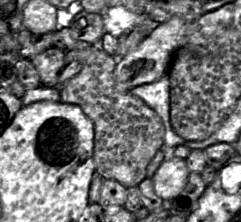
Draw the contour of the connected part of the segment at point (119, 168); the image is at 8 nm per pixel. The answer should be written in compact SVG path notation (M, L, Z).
M56 23L56 30L53 31L53 47L71 51L73 49L84 52L84 64L81 70L72 77L60 91L60 102L78 105L94 125L94 152L95 172L104 179L119 181L127 189L138 186L146 177L146 169L156 154L164 148L165 129L160 117L147 106L140 98L130 92L117 90L114 70L117 59L110 56L100 45L88 44L78 40L76 34L70 28L59 27Z

